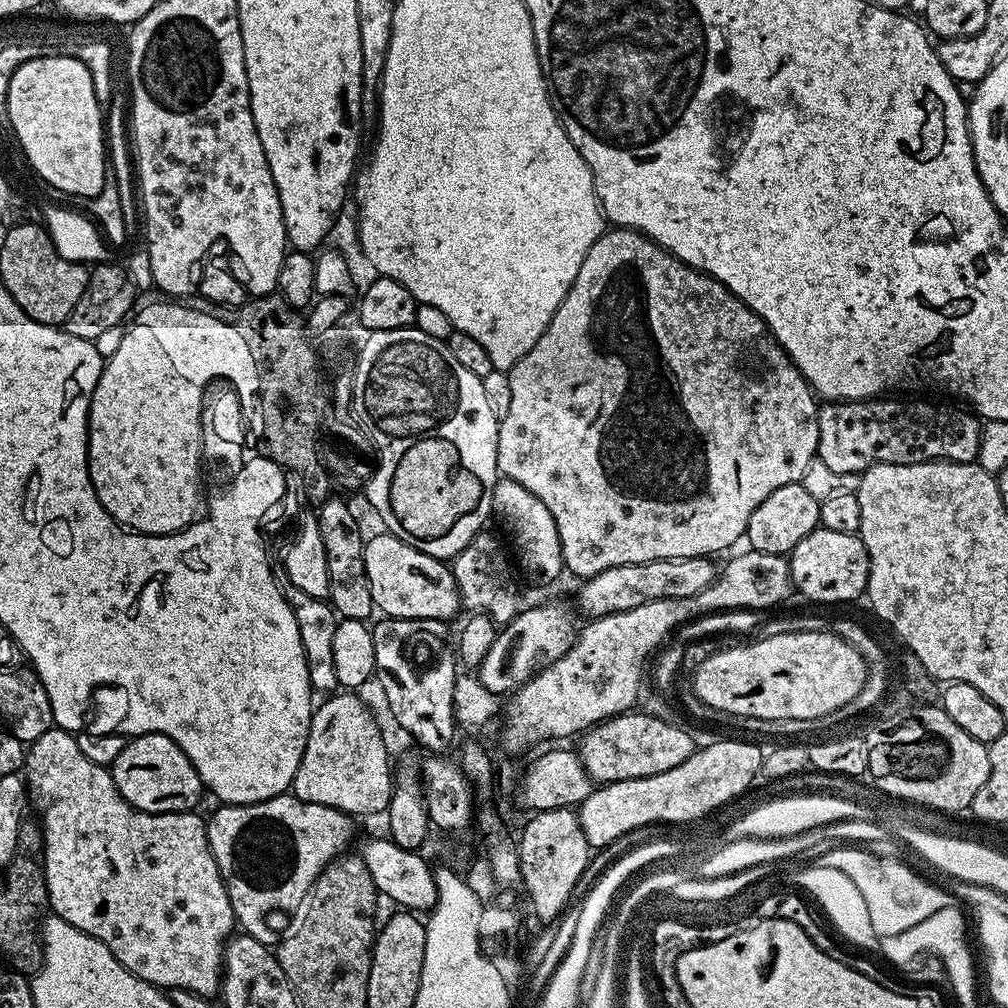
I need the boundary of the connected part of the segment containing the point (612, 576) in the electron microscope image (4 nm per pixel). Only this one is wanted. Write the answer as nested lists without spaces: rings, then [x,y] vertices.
[[[695,556],[681,560],[655,560],[610,566],[610,570],[602,570],[602,574],[589,576],[581,583],[584,585],[581,586],[576,600],[574,599],[574,604],[581,617],[595,618],[622,610],[634,610],[634,606],[642,606],[655,600],[690,598],[698,594],[698,590],[706,590],[706,586],[710,586],[710,582],[716,577],[718,568],[712,563],[707,556]]]

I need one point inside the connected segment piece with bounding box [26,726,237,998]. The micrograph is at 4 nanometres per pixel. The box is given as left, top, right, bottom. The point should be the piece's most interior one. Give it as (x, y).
(145, 884)

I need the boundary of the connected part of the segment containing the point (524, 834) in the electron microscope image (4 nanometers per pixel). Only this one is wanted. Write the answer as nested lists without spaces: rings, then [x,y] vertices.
[[[555,808],[545,812],[537,812],[529,815],[528,825],[518,832],[518,843],[520,851],[520,880],[528,891],[528,900],[536,911],[540,920],[552,920],[568,904],[572,891],[580,884],[584,871],[588,872],[590,862],[584,857],[585,849],[583,841],[587,838],[582,834],[579,815],[571,808]]]

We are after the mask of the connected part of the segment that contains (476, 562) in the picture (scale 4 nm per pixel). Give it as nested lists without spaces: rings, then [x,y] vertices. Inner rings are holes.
[[[481,530],[470,542],[470,546],[466,546],[466,550],[462,550],[457,556],[453,556],[450,561],[450,567],[460,591],[461,605],[465,609],[469,608],[467,610],[469,613],[491,616],[492,623],[497,626],[508,624],[522,608],[522,603],[520,604],[520,592],[516,589],[515,578],[512,577],[512,570],[514,574],[514,564],[510,559],[509,549],[505,548],[500,545],[498,537],[491,536],[488,530]]]

